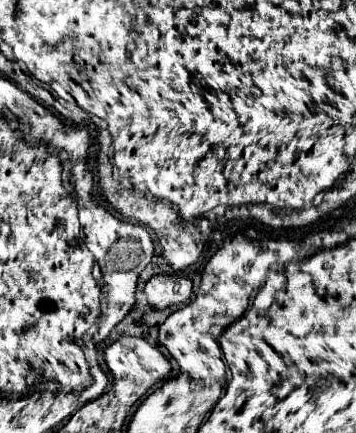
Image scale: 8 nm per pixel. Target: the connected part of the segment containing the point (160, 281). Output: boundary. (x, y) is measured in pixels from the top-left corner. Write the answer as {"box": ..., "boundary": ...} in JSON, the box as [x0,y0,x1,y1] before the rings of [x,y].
{"box":[143,276,193,310],"boundary":[[[153,276],[143,290],[149,306],[155,310],[179,306],[191,298],[191,292],[193,284],[189,276]]]}

